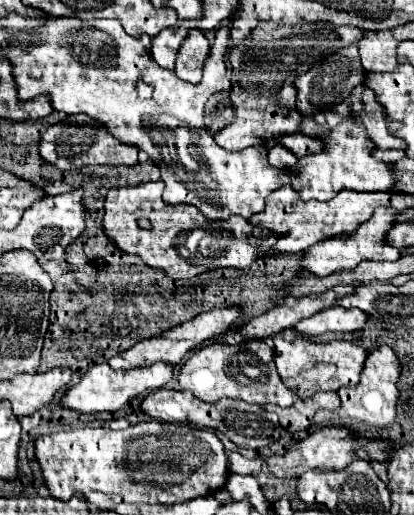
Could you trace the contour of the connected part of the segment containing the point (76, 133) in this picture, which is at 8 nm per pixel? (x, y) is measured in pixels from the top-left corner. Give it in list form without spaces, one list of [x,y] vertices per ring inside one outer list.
[[[79,115],[79,117],[67,117],[65,121],[51,125],[47,131],[43,131],[39,139],[39,153],[43,161],[55,165],[57,169],[71,171],[71,169],[81,169],[83,165],[135,165],[139,149],[117,141],[115,137],[105,133],[105,129],[101,129],[97,121]]]

